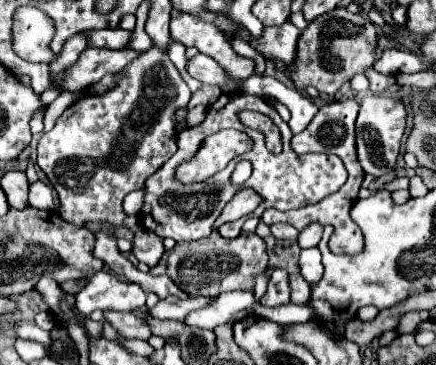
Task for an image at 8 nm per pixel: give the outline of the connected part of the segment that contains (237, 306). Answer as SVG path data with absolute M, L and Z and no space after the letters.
M236 290L236 292L220 294L208 308L192 312L186 318L186 324L198 326L198 328L216 328L220 324L232 322L234 312L250 308L250 306L254 306L254 294L250 290Z

